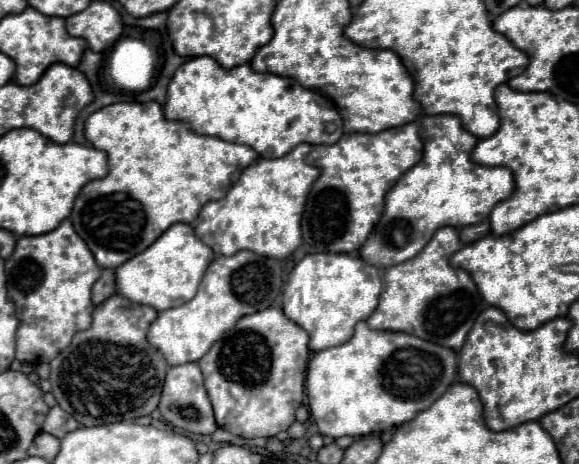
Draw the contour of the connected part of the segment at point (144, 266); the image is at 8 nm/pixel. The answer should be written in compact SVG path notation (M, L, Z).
M174 224L152 246L116 268L116 290L132 304L146 304L158 312L182 306L196 296L202 274L212 258L212 248L194 236L190 224Z

